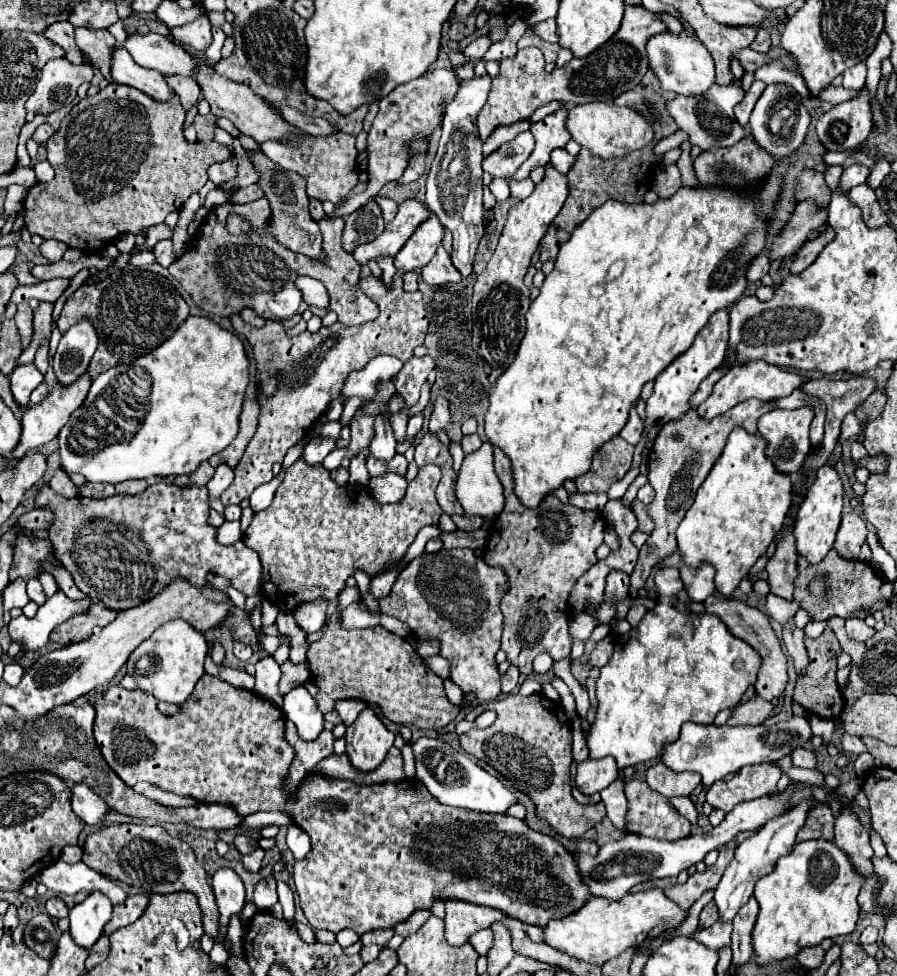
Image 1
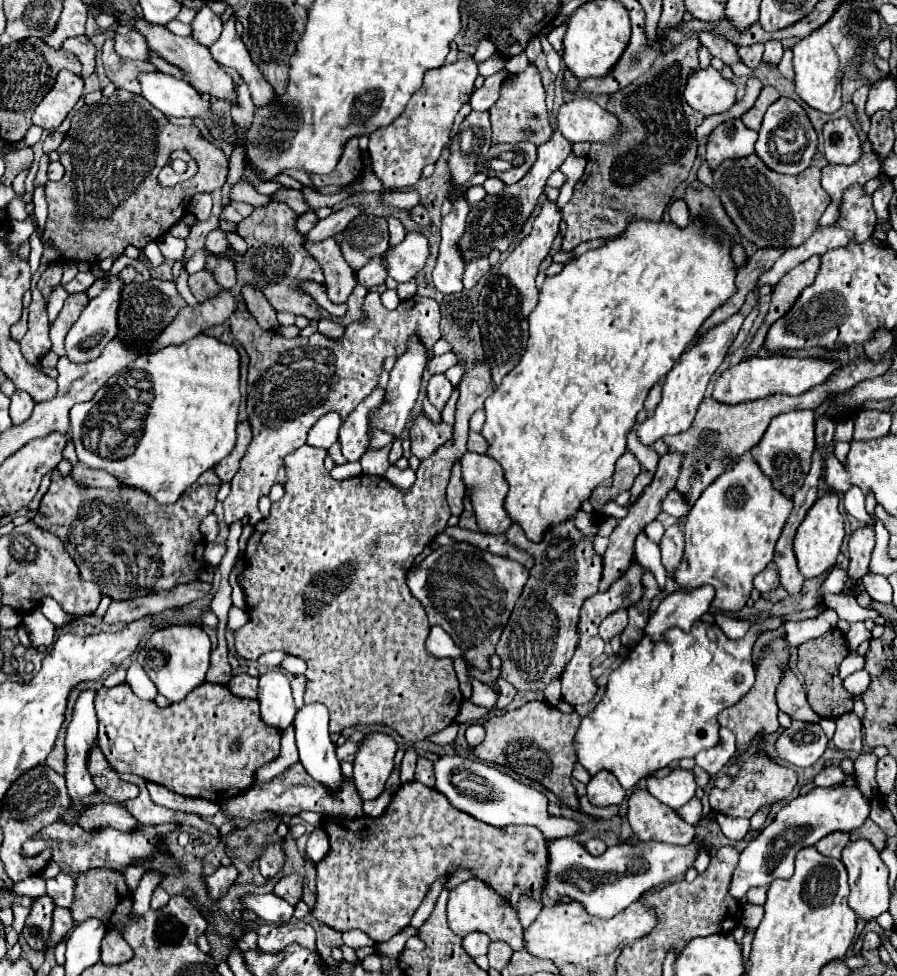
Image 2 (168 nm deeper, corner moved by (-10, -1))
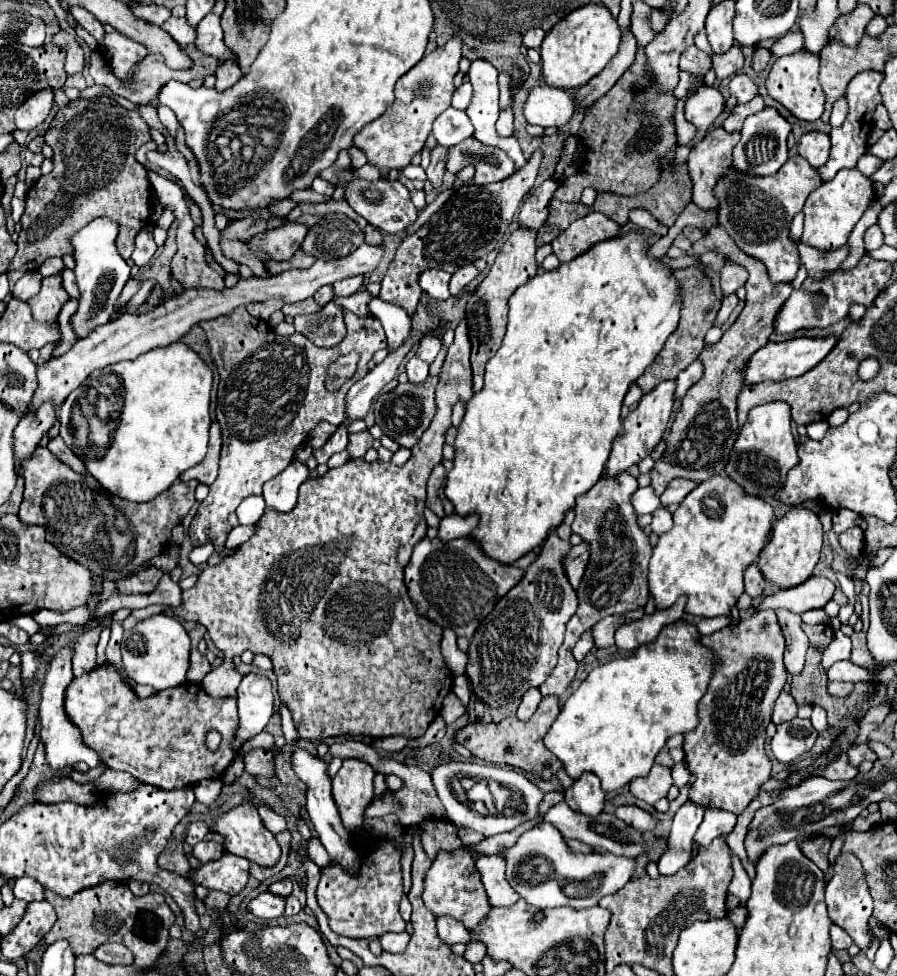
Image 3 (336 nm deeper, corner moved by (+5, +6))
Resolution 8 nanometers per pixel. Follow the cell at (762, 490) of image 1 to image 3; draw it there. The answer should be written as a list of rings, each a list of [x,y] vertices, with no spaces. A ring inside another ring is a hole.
[[[715,475],[709,481],[699,483],[685,501],[681,501],[679,509],[673,513],[673,527],[663,533],[653,549],[653,557],[649,561],[649,593],[655,601],[655,609],[667,609],[675,603],[679,595],[687,595],[685,613],[697,617],[729,617],[731,607],[743,593],[743,573],[745,569],[757,561],[763,547],[769,541],[773,527],[773,509],[769,503],[759,497],[747,495],[735,481],[727,475]]]

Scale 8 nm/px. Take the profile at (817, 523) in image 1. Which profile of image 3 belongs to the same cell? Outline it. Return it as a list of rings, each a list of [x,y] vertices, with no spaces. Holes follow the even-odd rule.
[[[793,507],[781,519],[775,521],[769,543],[765,545],[765,549],[757,561],[757,567],[759,567],[761,575],[765,577],[765,581],[769,581],[771,585],[775,585],[779,589],[789,589],[789,587],[801,585],[803,581],[807,581],[811,577],[811,573],[819,561],[819,555],[821,555],[821,545],[823,545],[823,531],[821,531],[819,517],[809,509]]]

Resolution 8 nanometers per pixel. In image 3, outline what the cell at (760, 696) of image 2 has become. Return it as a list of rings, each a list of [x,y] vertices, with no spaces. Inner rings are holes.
[[[763,609],[733,629],[725,627],[701,637],[701,643],[717,653],[707,693],[697,705],[699,725],[685,733],[685,765],[695,777],[689,799],[703,807],[715,807],[739,815],[757,795],[759,785],[771,777],[771,761],[763,749],[765,727],[773,705],[785,687],[783,665],[785,637],[773,609]]]

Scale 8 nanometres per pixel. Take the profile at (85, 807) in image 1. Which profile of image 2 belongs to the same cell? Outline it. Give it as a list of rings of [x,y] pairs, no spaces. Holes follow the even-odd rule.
[[[84,690],[74,706],[72,722],[66,734],[66,786],[72,800],[82,800],[96,792],[96,786],[86,770],[86,758],[98,742],[98,722],[94,712],[94,690]]]

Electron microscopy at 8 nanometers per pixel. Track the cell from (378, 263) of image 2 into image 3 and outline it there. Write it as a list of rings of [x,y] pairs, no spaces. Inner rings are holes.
[[[363,275],[347,277],[347,279],[333,283],[333,293],[335,293],[335,297],[349,297],[349,295],[357,293],[361,285],[363,285]]]

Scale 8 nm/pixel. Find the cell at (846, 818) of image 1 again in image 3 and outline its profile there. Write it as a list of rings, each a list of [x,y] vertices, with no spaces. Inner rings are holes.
[[[843,853],[843,855],[839,855],[833,869],[835,869],[835,875],[825,887],[825,903],[829,909],[829,919],[835,925],[839,925],[841,929],[845,929],[861,951],[867,951],[871,947],[871,939],[873,939],[869,935],[869,925],[867,925],[871,911],[873,911],[873,899],[869,895],[869,887],[867,887],[865,879],[863,879],[863,867],[855,855]]]

